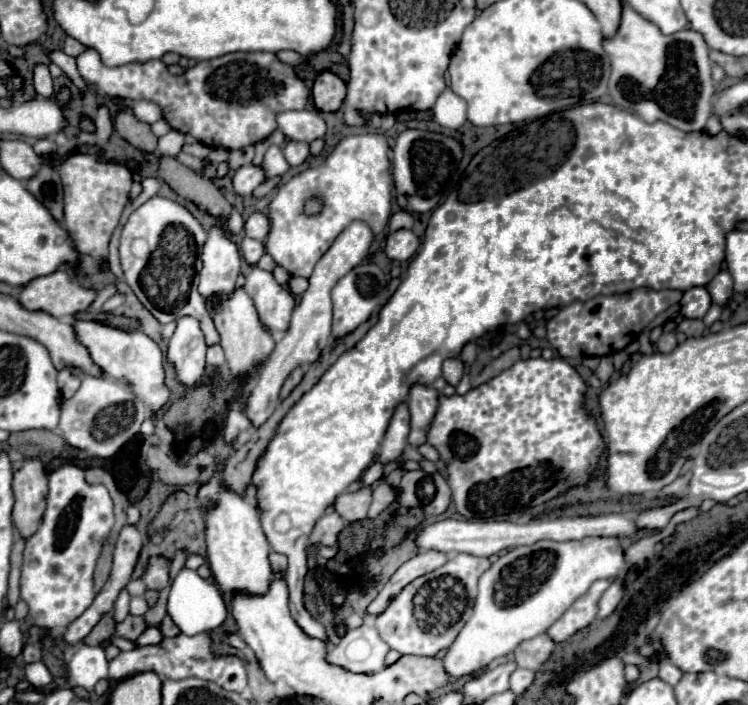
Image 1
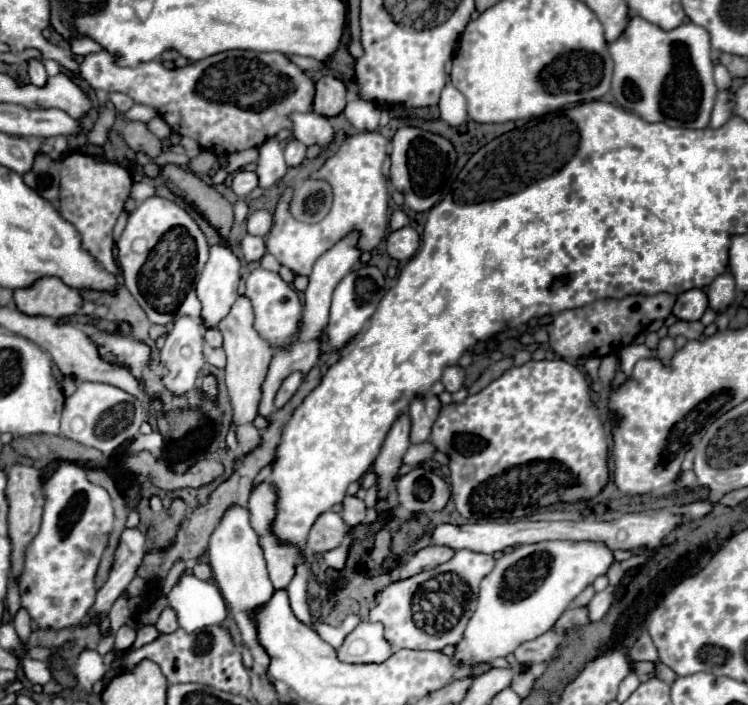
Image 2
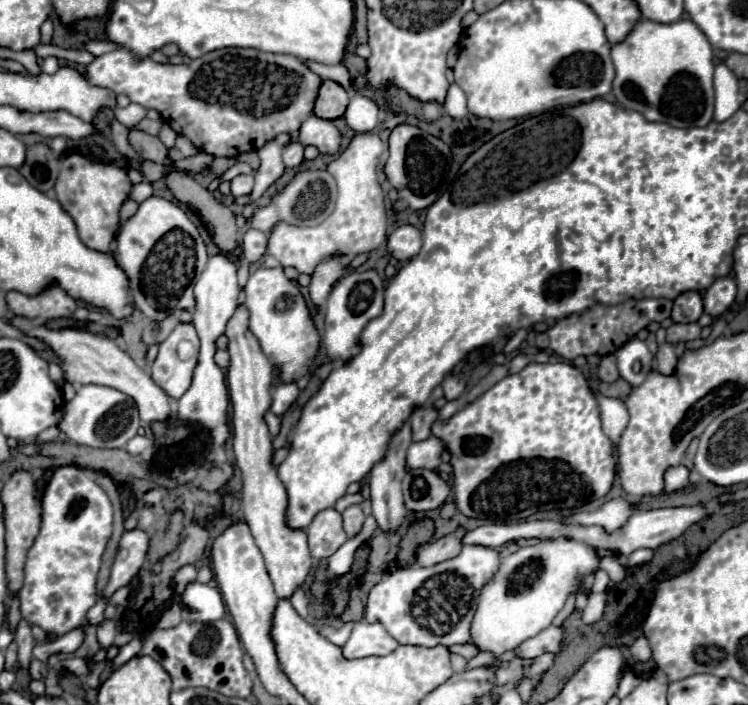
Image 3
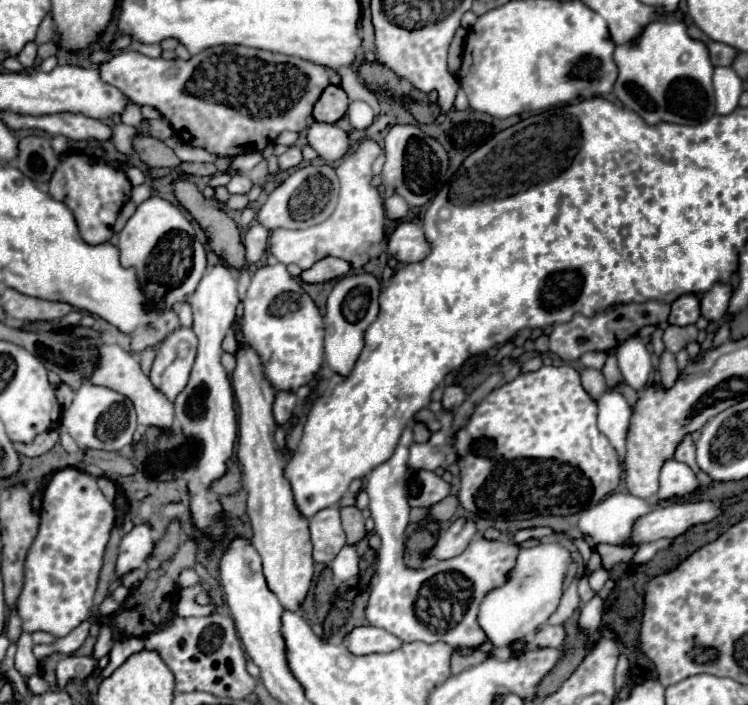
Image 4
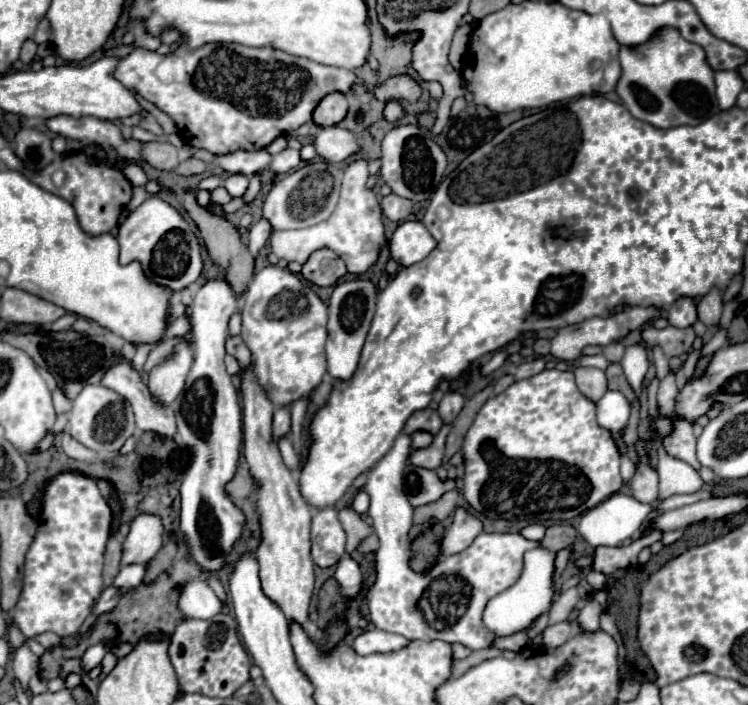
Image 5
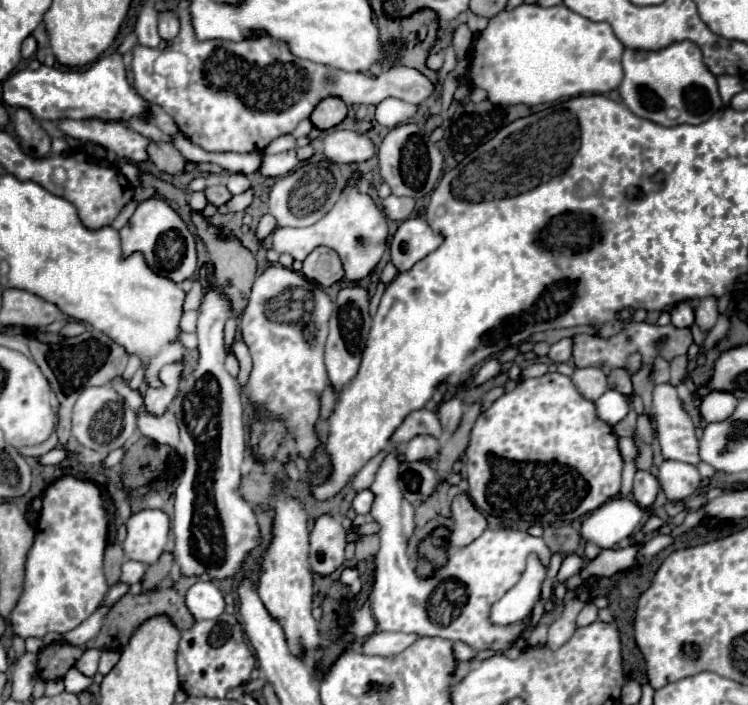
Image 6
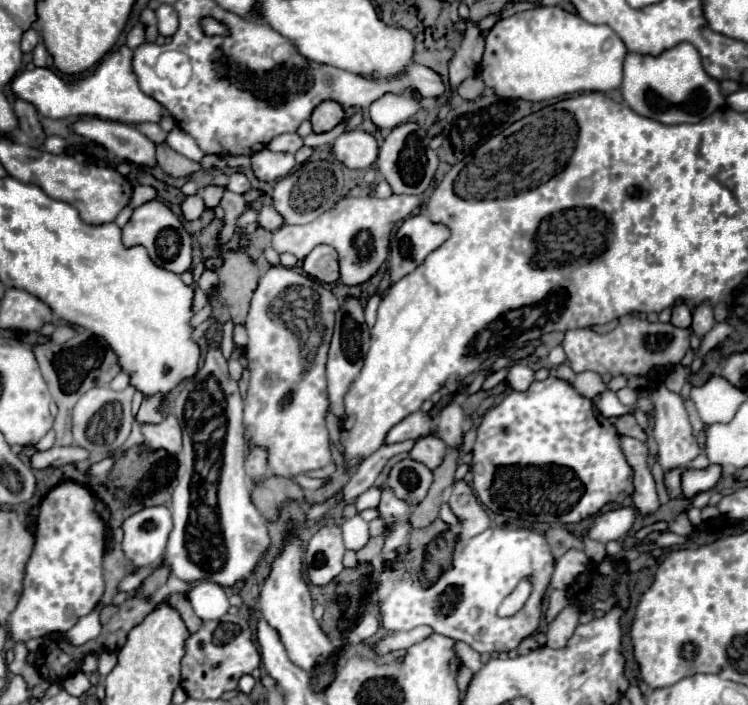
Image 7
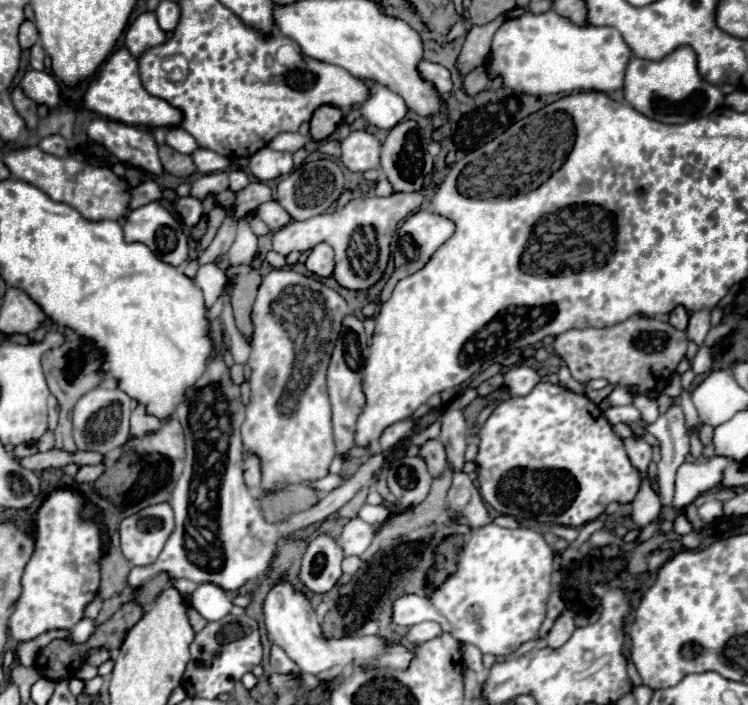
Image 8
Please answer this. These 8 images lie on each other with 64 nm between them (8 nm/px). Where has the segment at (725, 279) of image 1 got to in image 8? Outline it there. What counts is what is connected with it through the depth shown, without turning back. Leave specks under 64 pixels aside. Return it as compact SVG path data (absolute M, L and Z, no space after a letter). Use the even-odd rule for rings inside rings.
M698 310L690 314L690 324L688 324L688 340L694 344L702 344L706 334L710 330L710 310Z

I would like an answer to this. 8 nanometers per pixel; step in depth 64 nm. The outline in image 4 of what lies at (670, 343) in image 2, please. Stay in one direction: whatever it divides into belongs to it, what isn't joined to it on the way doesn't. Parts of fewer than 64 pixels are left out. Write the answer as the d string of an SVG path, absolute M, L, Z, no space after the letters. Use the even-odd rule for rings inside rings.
M664 352L658 360L658 370L662 376L662 388L672 388L676 378L678 378L678 368L676 368L676 358L670 352Z

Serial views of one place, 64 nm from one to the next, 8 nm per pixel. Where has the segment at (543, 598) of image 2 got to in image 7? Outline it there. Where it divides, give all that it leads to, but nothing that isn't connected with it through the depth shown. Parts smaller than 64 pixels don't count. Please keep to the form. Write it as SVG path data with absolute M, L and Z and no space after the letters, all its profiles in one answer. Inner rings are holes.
M522 580L520 586L502 602L498 614L500 614L500 616L512 616L512 614L516 614L516 612L524 606L526 598L530 596L530 590L532 590L530 582L528 582L528 580Z

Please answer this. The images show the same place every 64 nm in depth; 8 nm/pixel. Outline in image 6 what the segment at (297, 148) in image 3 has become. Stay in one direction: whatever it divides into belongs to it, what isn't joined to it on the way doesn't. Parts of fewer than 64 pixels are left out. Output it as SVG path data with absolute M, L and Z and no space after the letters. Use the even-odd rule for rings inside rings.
M296 150L280 152L280 154L274 154L274 156L262 152L262 164L260 164L258 172L264 178L282 178L282 176L290 174L292 170L296 170L296 166L298 166Z

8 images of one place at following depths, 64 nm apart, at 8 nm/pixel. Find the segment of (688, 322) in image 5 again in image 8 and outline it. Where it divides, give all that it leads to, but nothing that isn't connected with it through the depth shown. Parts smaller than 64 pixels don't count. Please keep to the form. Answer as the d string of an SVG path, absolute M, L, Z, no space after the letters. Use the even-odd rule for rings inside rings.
M682 306L674 308L672 314L670 314L670 324L672 324L676 330L686 330L686 326L688 326L688 312L686 312Z

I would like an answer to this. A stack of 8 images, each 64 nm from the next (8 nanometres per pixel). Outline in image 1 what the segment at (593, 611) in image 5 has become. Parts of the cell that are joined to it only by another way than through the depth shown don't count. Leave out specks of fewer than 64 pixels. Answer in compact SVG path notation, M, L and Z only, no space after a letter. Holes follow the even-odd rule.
M618 582L618 584L610 584L608 586L608 590L602 594L602 598L600 598L600 606L598 606L598 616L596 618L606 618L606 616L610 616L612 612L614 612L614 608L618 606L618 602L622 600L622 596L624 596L624 588L622 588L622 584Z

